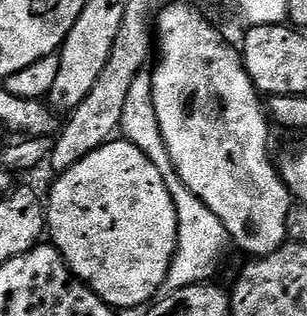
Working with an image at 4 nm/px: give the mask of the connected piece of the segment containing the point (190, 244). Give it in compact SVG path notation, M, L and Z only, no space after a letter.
M137 85L130 89L130 97L126 97L126 109L122 113L120 131L127 142L142 149L142 153L150 157L150 165L154 165L154 169L162 173L162 181L166 181L166 189L170 189L170 197L174 201L178 217L178 241L163 290L171 293L201 281L215 280L215 275L219 273L220 266L228 255L228 247L230 248L228 230L226 225L222 225L222 221L218 221L216 214L188 188L186 181L178 177L178 169L174 169L174 161L170 161L170 153L158 125L158 113L154 113L152 93L147 86Z

